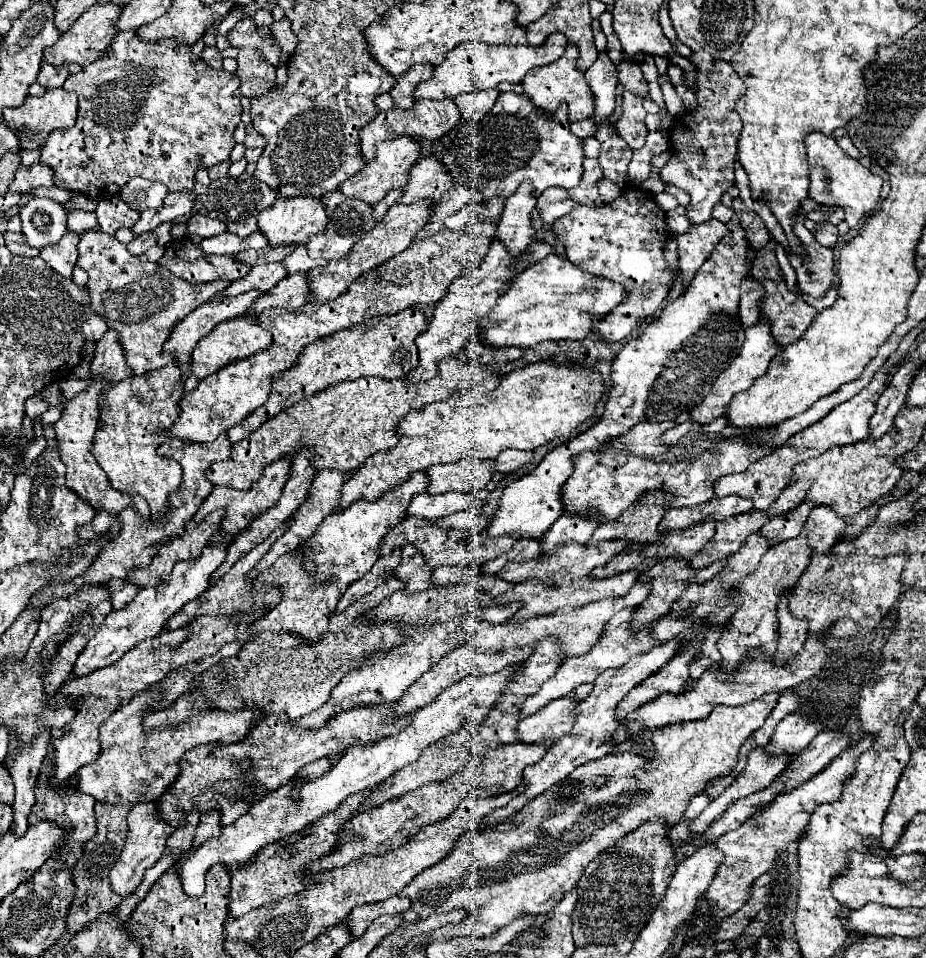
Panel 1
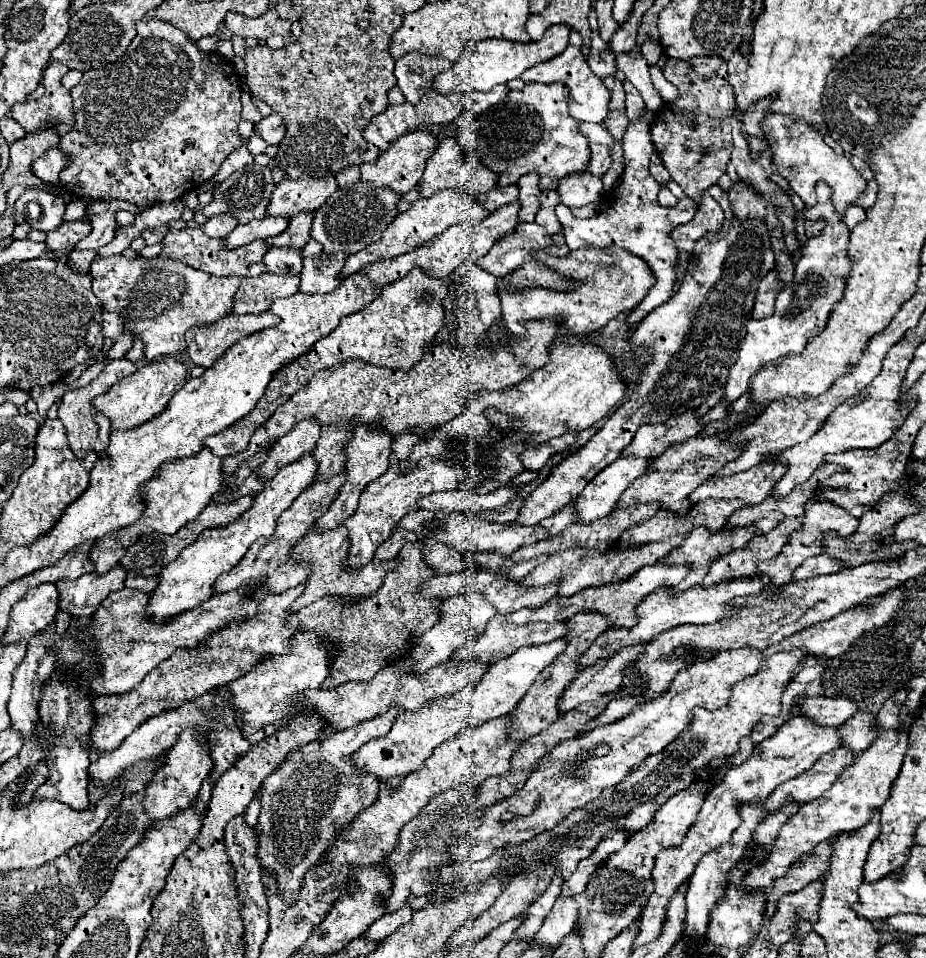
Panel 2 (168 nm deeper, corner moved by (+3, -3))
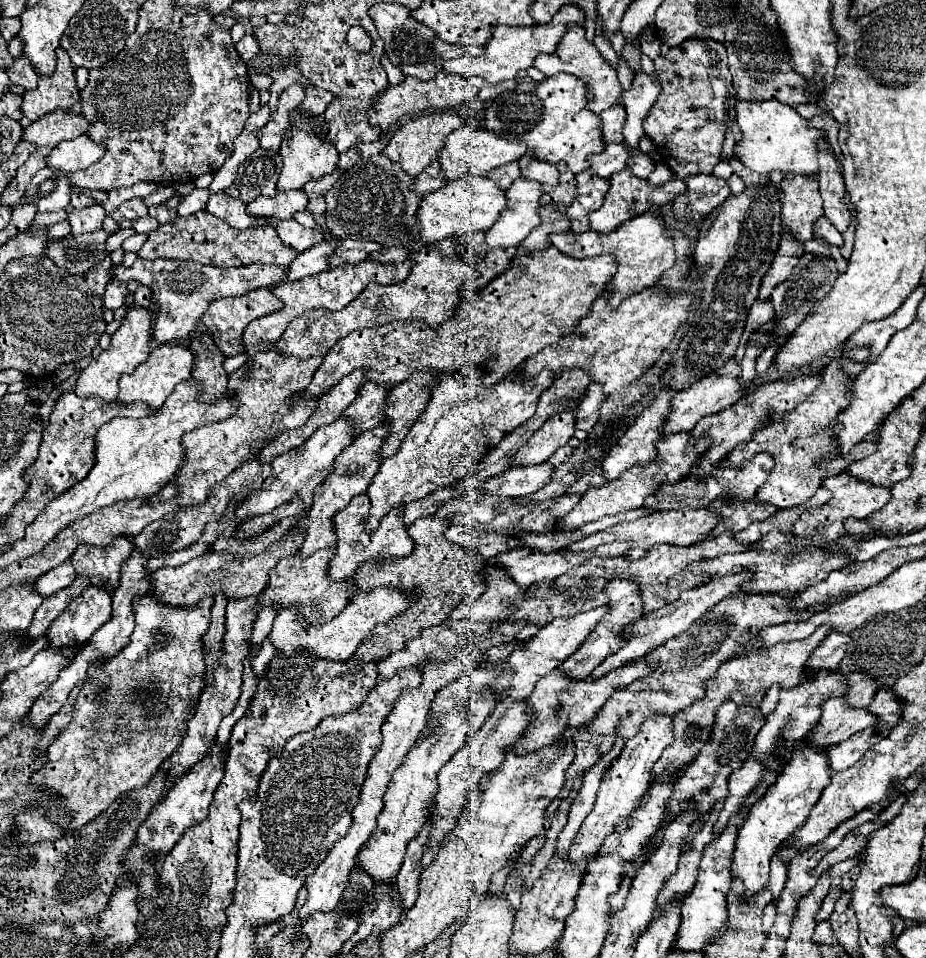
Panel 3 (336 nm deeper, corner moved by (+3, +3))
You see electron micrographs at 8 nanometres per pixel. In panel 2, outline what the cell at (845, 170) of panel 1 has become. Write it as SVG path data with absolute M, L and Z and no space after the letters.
M770 113L762 119L762 129L766 133L766 139L772 147L772 163L776 165L778 173L790 183L792 191L806 203L806 207L816 205L816 183L826 181L832 189L832 203L836 207L836 213L840 221L846 219L846 209L854 205L854 201L864 193L866 179L854 169L850 159L846 155L836 155L822 139L822 135L810 127L804 121L792 121L786 115Z

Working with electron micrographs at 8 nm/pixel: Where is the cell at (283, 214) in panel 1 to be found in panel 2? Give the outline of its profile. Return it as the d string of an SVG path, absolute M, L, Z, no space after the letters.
M334 175L324 179L282 179L266 207L270 217L294 217L294 213L316 213L322 203L338 189Z

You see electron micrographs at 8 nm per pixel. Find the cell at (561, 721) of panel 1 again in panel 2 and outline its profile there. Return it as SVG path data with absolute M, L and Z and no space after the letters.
M644 645L628 647L610 659L598 661L588 667L578 679L574 679L558 699L558 715L566 715L582 703L600 701L604 695L614 693L622 685L622 671L642 653Z

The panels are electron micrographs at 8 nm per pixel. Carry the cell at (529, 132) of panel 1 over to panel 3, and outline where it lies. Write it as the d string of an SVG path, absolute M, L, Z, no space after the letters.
M533 66L527 75L534 81L522 81L514 91L506 91L494 99L486 111L486 123L494 123L494 131L512 141L524 141L542 161L564 161L572 173L588 169L590 155L600 153L606 145L600 117L586 109L586 85L570 73L560 73L543 81L545 75Z

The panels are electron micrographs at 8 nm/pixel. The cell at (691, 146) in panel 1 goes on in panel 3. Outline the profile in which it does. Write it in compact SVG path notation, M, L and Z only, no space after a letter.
M688 39L682 43L682 47L674 47L664 57L658 57L654 65L662 83L662 91L642 123L644 133L654 141L660 159L672 169L676 177L686 179L688 175L712 173L712 167L720 161L720 149L728 121L728 99L732 97L732 75L728 71L724 43L714 39Z

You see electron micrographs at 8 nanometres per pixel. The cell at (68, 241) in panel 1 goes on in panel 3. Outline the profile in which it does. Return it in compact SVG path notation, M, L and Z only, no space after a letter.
M92 205L92 207L86 207L86 209L74 209L68 215L68 223L70 223L74 235L100 229L104 219L106 219L106 211L104 211L102 205Z

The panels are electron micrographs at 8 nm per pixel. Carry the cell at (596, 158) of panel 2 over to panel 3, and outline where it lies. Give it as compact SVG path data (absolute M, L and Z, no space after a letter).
M614 105L606 111L600 113L602 119L602 133L604 133L604 141L606 143L622 143L624 135L624 119L626 119L626 109L622 105Z

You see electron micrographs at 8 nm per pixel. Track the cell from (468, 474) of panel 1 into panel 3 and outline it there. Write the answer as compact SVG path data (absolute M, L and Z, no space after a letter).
M558 413L550 417L542 429L538 429L524 447L512 457L512 465L536 465L554 455L554 451L570 441L574 435L574 413Z

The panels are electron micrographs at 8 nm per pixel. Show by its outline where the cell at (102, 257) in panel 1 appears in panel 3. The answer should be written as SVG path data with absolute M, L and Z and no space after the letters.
M140 257L130 269L124 265L112 267L112 281L128 283L130 279L152 289L152 303L158 309L154 323L154 341L162 345L190 335L200 317L206 313L210 301L222 297L238 297L248 293L250 289L282 283L286 279L286 267L276 263L250 263L246 267L220 269L212 265L200 265L194 261L170 261L170 259L148 261Z

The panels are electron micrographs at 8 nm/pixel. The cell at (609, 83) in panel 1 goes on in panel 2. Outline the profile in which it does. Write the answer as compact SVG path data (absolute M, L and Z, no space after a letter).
M592 33L592 47L590 47L590 55L588 55L588 65L590 65L592 73L600 79L614 77L618 71L616 59L614 59L610 47L600 39L598 33Z

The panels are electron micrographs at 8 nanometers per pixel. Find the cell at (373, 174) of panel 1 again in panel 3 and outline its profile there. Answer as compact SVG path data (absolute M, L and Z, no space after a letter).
M434 111L434 113L426 113L426 115L418 115L418 117L412 117L408 119L396 133L394 137L390 139L388 147L384 149L384 153L392 159L392 161L398 161L402 165L402 169L408 173L408 175L414 175L418 177L424 167L428 167L432 161L438 159L438 153L442 151L444 147L444 141L446 137L462 127L464 121L460 115L452 113L452 111Z

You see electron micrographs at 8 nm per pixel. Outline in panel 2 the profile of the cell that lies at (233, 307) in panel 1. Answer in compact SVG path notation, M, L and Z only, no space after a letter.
M258 275L252 279L244 279L238 287L238 293L234 295L234 309L232 313L244 315L244 313L264 313L270 309L272 301L290 297L298 291L298 275L296 277L284 277L284 275Z

